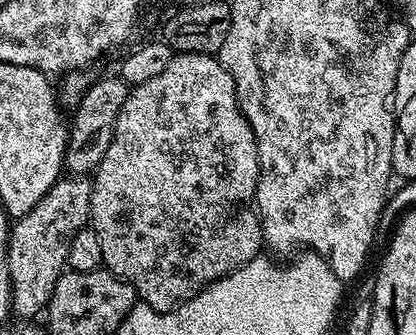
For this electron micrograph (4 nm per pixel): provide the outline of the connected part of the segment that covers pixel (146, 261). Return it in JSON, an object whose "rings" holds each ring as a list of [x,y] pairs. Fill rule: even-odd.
{"rings":[[[178,53],[160,75],[154,75],[148,83],[139,83],[130,88],[127,99],[119,111],[119,119],[115,119],[115,131],[111,135],[111,147],[107,147],[107,155],[103,155],[92,174],[93,190],[91,191],[91,211],[89,225],[99,235],[99,243],[103,246],[103,265],[110,273],[127,282],[138,298],[152,309],[165,313],[176,305],[182,305],[199,291],[203,291],[213,281],[234,273],[243,267],[252,257],[258,256],[263,249],[261,220],[253,203],[259,179],[259,155],[255,135],[247,123],[241,110],[237,108],[237,92],[231,75],[221,65],[216,56],[207,53]]]}

